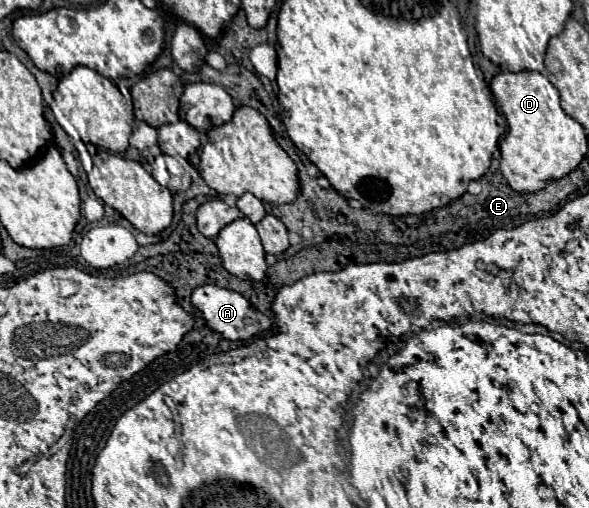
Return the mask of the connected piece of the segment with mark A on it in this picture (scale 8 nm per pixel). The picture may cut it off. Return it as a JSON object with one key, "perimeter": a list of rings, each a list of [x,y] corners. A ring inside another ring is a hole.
{"perimeter":[[[210,284],[208,286],[198,286],[192,292],[192,306],[196,310],[200,310],[200,314],[204,318],[204,326],[208,330],[216,332],[224,340],[248,340],[248,338],[272,328],[272,318],[270,316],[250,308],[248,300],[242,294],[220,288],[220,286],[210,286]]]}

